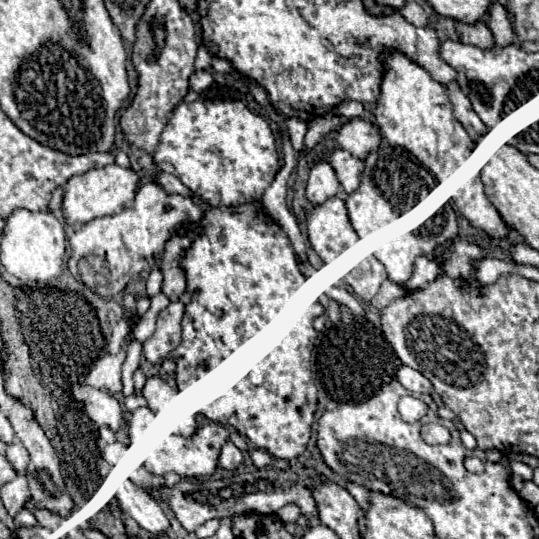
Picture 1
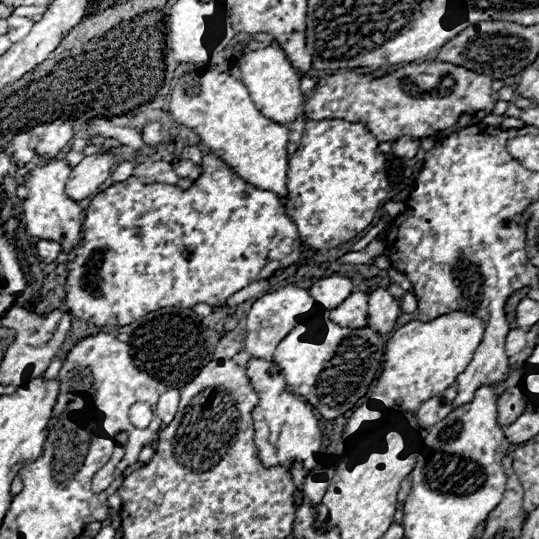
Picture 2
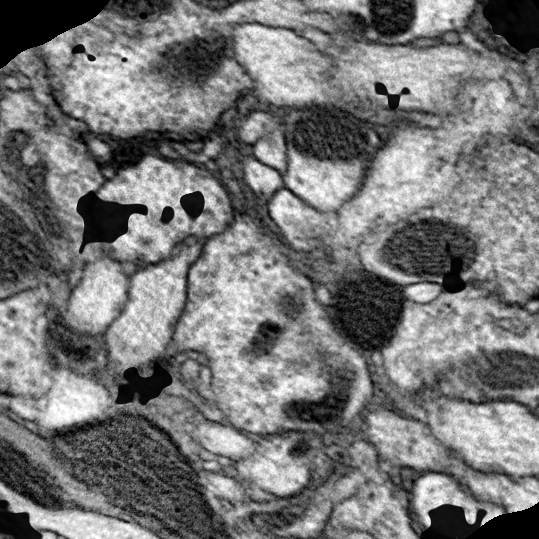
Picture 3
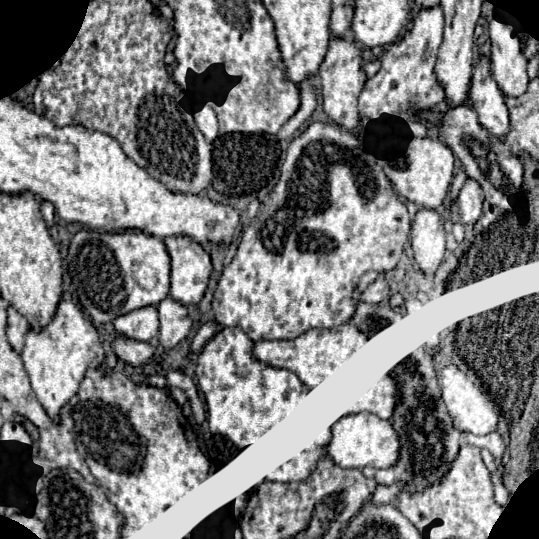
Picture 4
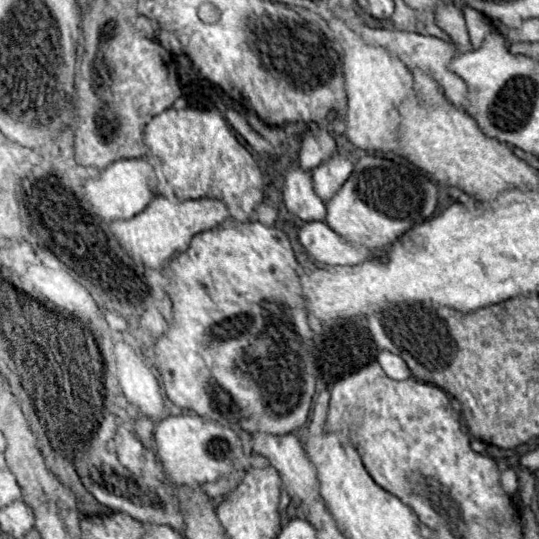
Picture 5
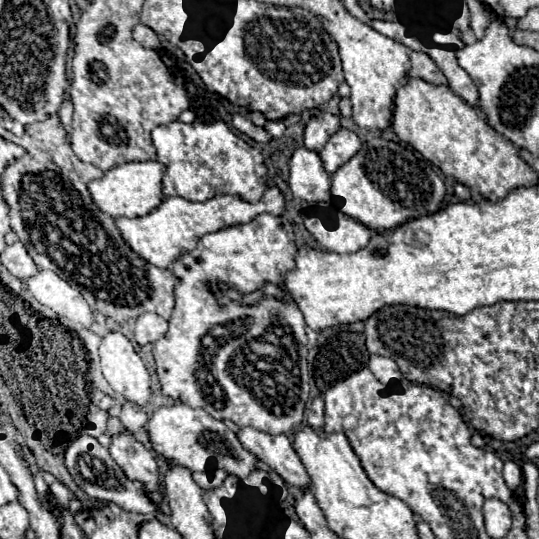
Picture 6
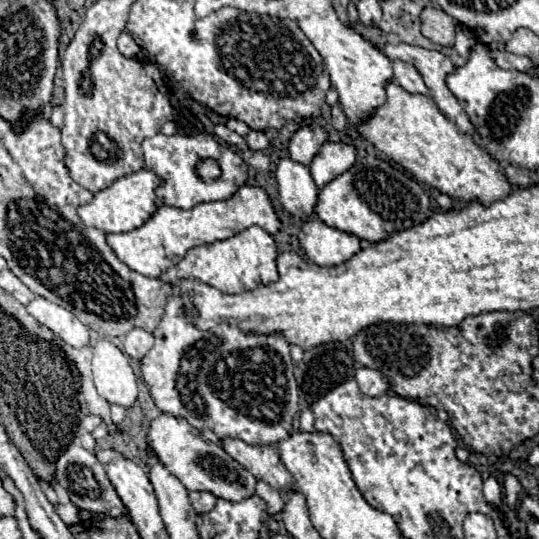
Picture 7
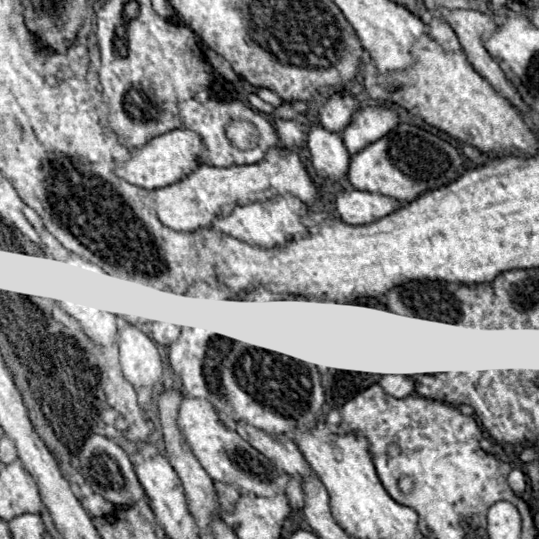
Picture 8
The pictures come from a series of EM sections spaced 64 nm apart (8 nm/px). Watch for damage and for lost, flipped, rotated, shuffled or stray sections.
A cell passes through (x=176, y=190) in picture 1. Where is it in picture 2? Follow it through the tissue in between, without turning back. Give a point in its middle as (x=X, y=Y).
(x=420, y=100)

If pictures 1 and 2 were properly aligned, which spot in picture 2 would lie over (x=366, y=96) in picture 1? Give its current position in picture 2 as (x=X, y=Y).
(x=423, y=314)

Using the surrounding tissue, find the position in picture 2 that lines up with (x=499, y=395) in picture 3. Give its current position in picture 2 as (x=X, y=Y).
(x=48, y=443)

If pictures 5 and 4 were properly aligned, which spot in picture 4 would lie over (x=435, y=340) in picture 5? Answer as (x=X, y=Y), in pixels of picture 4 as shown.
(x=155, y=126)

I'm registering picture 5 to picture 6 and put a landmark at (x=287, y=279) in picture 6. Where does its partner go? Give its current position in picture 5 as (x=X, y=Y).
(x=285, y=283)

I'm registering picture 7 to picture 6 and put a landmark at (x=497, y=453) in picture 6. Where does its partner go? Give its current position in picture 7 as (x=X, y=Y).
(x=482, y=468)

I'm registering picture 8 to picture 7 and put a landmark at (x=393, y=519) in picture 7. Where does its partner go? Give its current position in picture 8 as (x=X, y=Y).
(x=418, y=511)

